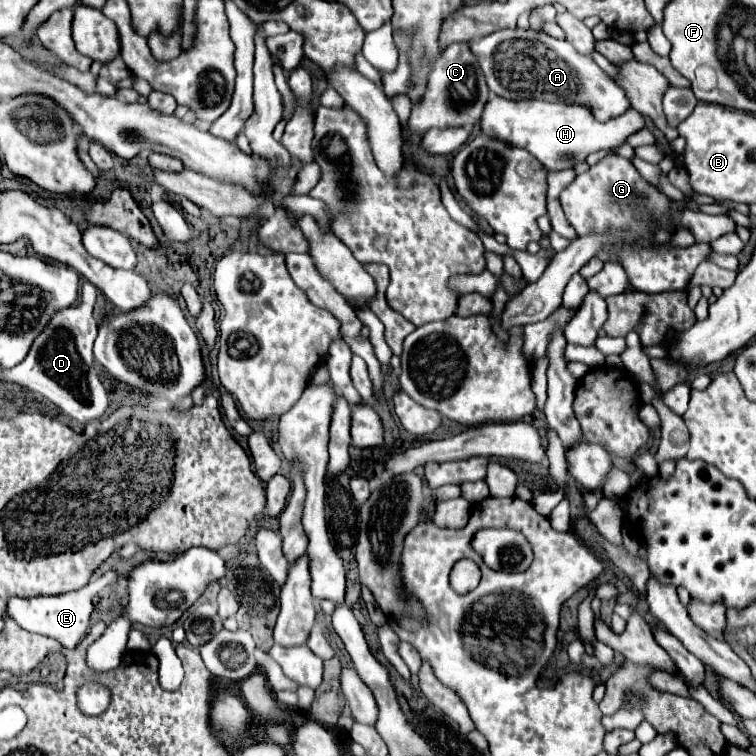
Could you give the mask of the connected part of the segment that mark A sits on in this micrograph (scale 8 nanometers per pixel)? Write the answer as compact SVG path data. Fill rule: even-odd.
M499 29L487 37L469 41L469 49L479 59L479 65L487 77L489 89L505 99L543 99L543 101L563 101L563 103L583 103L593 109L597 121L609 121L629 109L629 101L621 87L587 55L573 49L571 43L555 39L547 33L533 29Z

